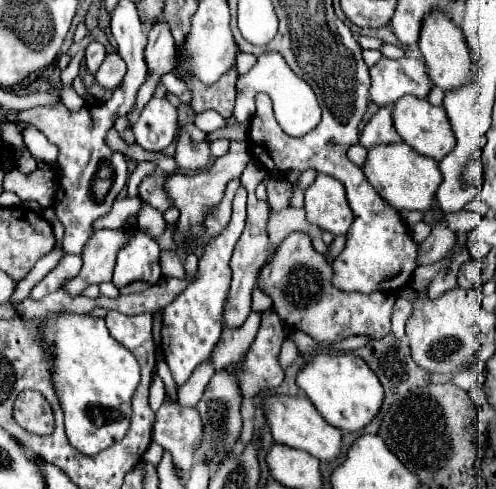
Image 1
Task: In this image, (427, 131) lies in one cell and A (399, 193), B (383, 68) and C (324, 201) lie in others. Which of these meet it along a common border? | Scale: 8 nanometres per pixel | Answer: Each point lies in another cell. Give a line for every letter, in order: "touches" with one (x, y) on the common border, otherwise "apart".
A: touches (419, 151)
B: touches (410, 95)
C: apart

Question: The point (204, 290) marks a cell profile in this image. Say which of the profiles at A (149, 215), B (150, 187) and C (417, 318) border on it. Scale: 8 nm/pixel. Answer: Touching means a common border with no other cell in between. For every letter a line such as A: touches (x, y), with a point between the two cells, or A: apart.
A: apart
B: apart
C: apart

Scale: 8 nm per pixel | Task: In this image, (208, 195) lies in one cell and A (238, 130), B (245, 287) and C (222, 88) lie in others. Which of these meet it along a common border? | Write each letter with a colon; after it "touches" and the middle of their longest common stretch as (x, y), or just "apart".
A: touches (239, 141)
B: touches (245, 167)
C: apart

